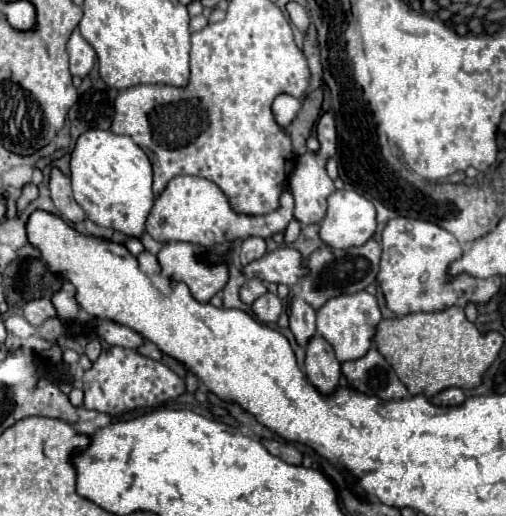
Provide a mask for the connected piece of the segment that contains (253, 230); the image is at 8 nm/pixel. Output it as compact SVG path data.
M178 175L168 181L166 189L156 197L154 207L146 219L146 233L152 235L160 243L168 241L184 241L184 243L196 243L202 247L212 247L216 243L232 243L236 239L244 239L250 235L258 237L272 237L274 233L280 233L286 229L294 215L294 197L288 187L284 187L280 195L280 205L276 211L266 215L236 215L224 197L224 193L208 179L202 177L190 177L190 175Z

